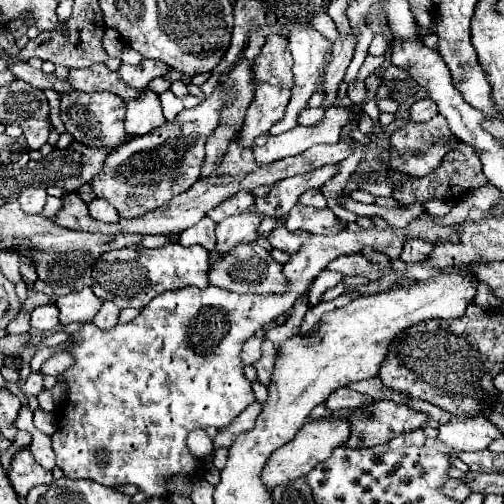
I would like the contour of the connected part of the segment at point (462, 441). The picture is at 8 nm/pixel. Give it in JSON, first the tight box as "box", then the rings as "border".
{"box":[439,416,501,452],"border":[[[485,416],[451,420],[439,426],[439,440],[449,448],[453,448],[455,452],[485,450],[499,436],[501,436],[501,430]]]}

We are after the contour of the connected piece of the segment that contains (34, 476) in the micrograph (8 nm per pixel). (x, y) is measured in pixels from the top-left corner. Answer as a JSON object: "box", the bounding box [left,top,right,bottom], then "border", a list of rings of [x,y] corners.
{"box":[9,448,53,496],"border":[[[23,448],[11,458],[9,480],[19,496],[27,496],[27,492],[33,486],[49,484],[53,480],[53,474],[37,464],[37,460],[31,456],[29,448]]]}

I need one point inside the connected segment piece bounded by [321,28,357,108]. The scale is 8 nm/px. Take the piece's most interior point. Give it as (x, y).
(343, 48)

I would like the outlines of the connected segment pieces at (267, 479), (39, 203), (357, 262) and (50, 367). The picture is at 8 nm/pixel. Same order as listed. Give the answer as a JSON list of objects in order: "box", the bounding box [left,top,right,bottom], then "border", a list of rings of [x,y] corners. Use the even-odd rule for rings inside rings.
[{"box":[261,418,349,490],"border":[[[321,418],[321,420],[311,420],[307,422],[291,442],[287,442],[285,446],[281,446],[279,450],[275,450],[271,454],[271,458],[267,460],[263,472],[261,472],[261,480],[263,484],[273,490],[275,486],[283,486],[287,482],[293,482],[301,476],[307,476],[313,466],[317,466],[317,462],[323,462],[325,458],[329,458],[329,454],[337,448],[343,446],[345,440],[349,438],[349,422],[347,420],[337,420],[337,418]]]},{"box":[19,188,47,214],"border":[[[27,188],[19,194],[19,204],[27,214],[41,214],[45,198],[47,198],[45,188]]]},{"box":[327,254,379,280],"border":[[[351,254],[351,256],[339,256],[333,262],[329,262],[327,270],[335,270],[341,274],[353,274],[353,276],[365,276],[369,280],[377,280],[379,272],[371,266],[371,262],[363,254]]]},{"box":[41,352,73,376],"border":[[[63,352],[63,354],[57,354],[57,356],[49,358],[49,360],[41,366],[41,372],[45,372],[45,374],[53,374],[53,376],[55,376],[55,374],[65,372],[71,364],[73,364],[71,354],[69,354],[69,352]]]}]

